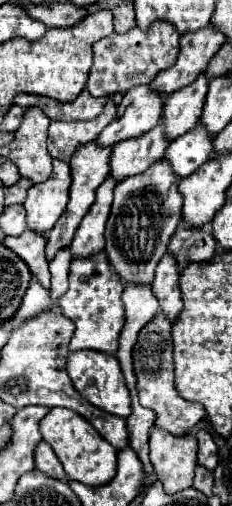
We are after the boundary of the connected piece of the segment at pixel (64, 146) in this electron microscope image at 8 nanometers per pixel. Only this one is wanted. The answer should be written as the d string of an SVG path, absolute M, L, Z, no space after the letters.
M109 97L103 113L97 115L93 121L69 121L69 123L51 121L49 139L47 139L47 149L49 149L51 157L69 161L73 151L81 143L89 143L89 141L97 139L97 133L101 133L101 129L105 125L109 125L109 121L113 121L115 115L117 115L117 105Z

